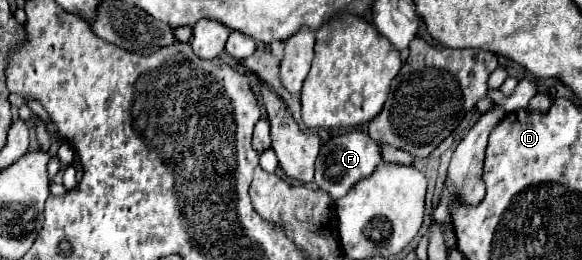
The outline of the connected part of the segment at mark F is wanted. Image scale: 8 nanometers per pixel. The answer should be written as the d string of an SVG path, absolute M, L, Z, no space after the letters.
M352 130L352 132L346 132L346 134L334 136L320 146L320 154L318 154L318 160L316 160L314 182L318 184L318 188L326 190L332 200L338 200L358 180L370 176L374 172L374 166L378 166L380 162L382 162L382 158L378 154L378 142L374 142L366 132Z

